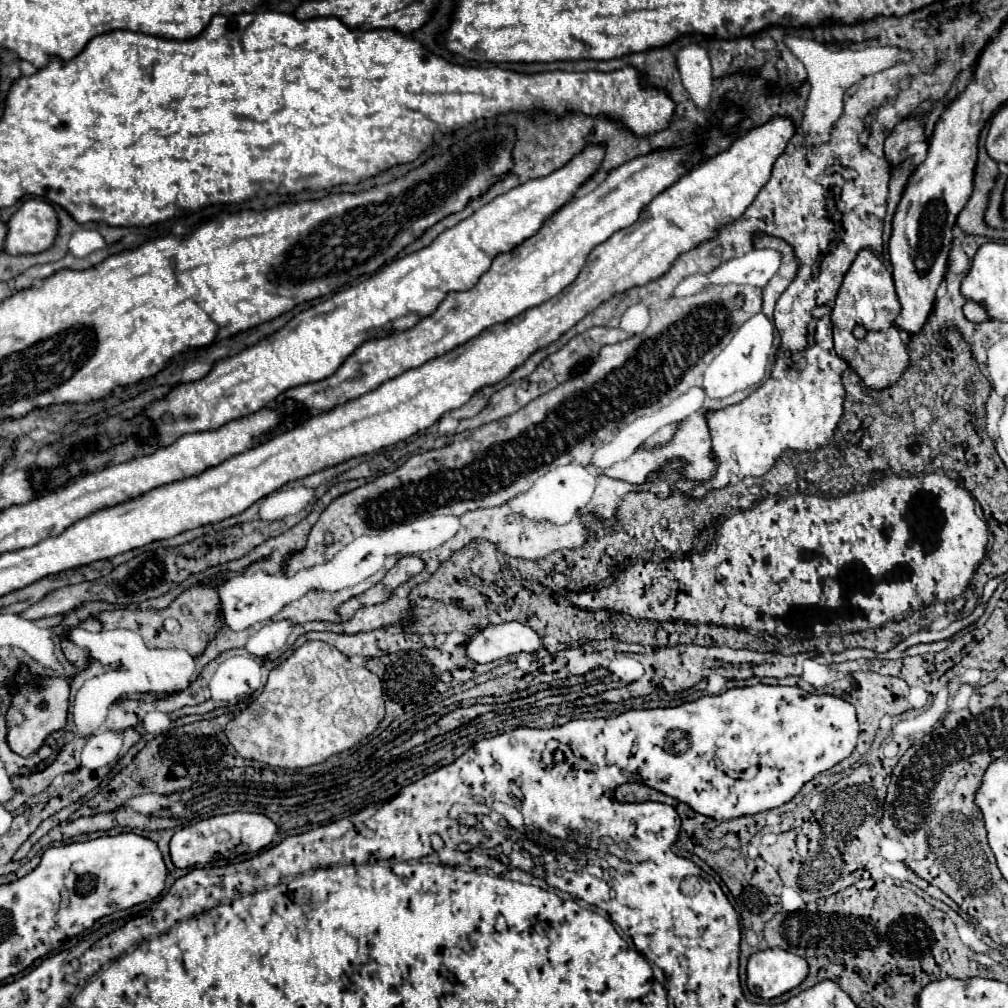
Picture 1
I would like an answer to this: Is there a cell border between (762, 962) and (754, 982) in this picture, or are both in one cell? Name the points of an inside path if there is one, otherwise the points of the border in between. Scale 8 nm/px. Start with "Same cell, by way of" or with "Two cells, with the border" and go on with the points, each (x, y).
Same cell, by way of (758, 972)

